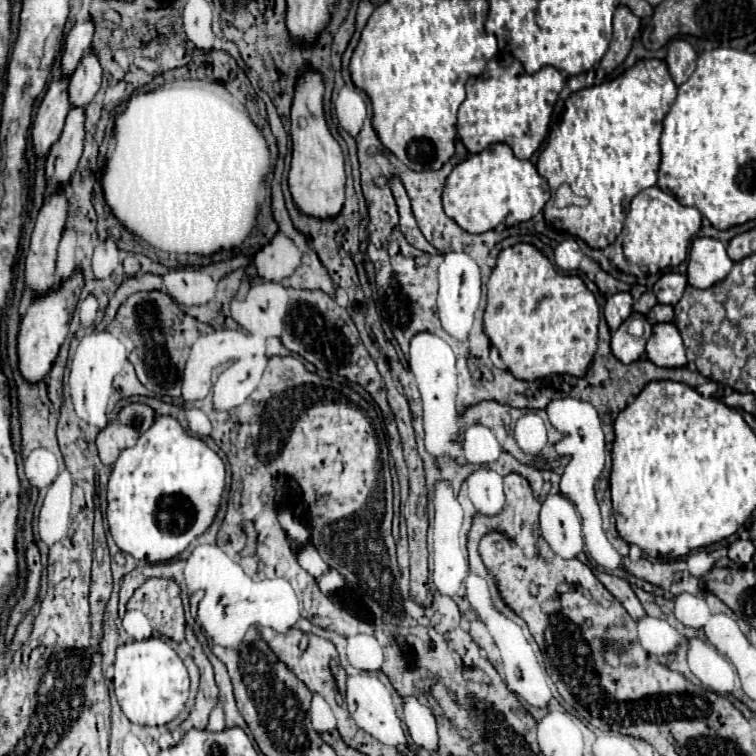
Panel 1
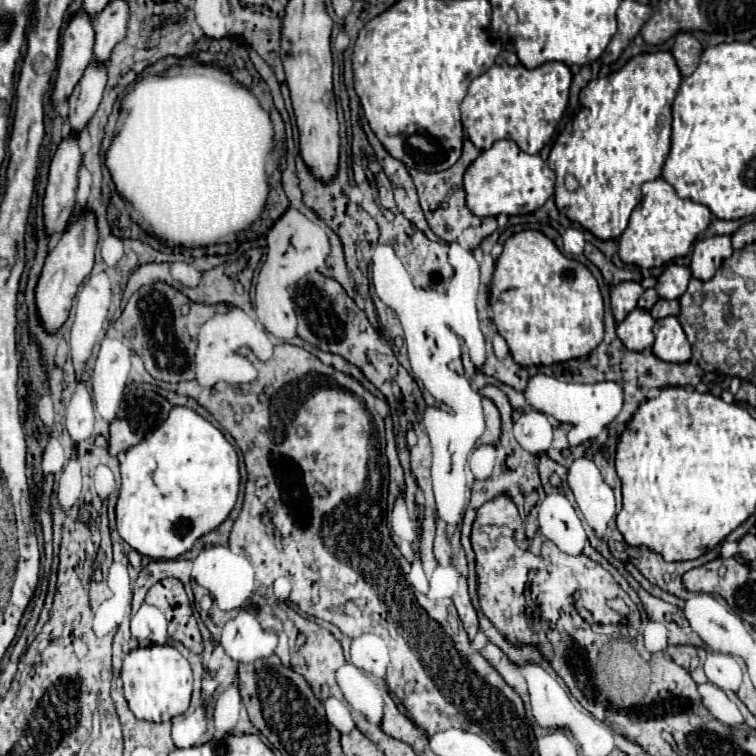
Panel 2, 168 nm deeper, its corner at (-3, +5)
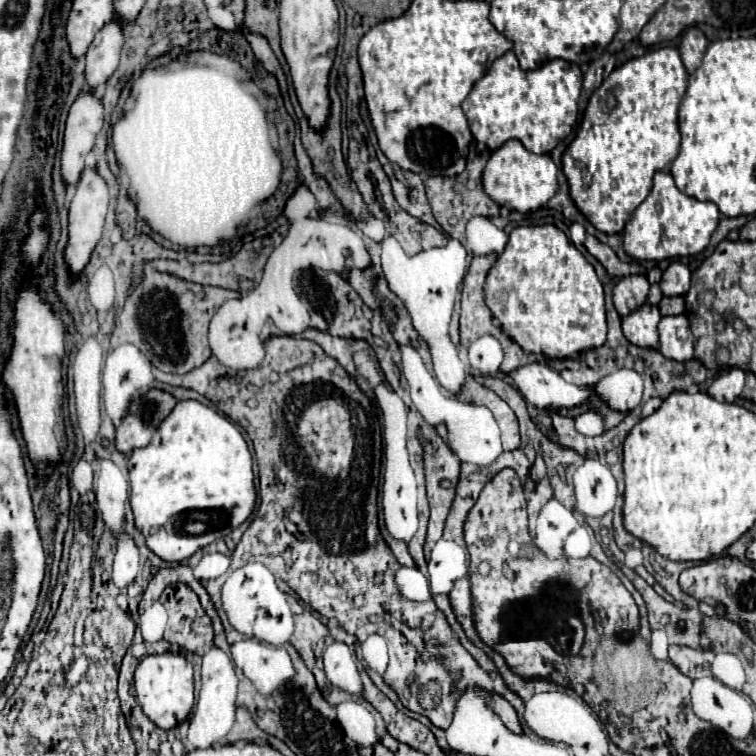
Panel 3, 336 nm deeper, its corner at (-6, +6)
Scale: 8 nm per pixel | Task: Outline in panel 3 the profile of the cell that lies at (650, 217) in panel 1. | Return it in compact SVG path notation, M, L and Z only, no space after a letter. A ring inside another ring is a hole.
M657 172L649 196L631 214L625 232L623 248L635 260L665 260L703 252L719 224L719 208L713 202L695 200L677 190L669 172Z

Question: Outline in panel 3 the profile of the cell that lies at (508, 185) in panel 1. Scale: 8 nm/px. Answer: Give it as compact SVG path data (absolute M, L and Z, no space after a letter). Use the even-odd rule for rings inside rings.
M509 140L491 154L483 172L483 186L499 206L517 212L535 212L557 192L557 166L549 154L531 154L519 140Z

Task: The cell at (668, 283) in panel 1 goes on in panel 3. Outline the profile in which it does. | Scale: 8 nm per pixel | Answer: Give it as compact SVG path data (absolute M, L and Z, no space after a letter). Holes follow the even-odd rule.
M671 262L669 268L663 272L663 278L659 282L665 296L683 296L689 290L691 272L681 262Z

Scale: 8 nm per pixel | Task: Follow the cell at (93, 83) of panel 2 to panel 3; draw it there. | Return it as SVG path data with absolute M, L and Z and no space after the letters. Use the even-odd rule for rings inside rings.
M113 16L103 26L103 30L99 30L99 34L95 36L95 40L87 50L85 78L87 78L87 88L91 92L95 92L99 84L107 82L107 78L117 70L123 42L125 42L125 36L121 28L121 18Z

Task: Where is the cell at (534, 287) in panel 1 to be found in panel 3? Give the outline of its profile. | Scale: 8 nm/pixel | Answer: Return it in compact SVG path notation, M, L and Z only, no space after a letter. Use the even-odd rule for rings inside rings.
M553 224L543 226L519 226L509 234L505 250L491 266L485 286L485 304L493 316L501 322L501 328L525 350L543 354L547 358L567 358L573 352L591 350L603 346L607 336L603 286L589 260L567 240L565 232Z

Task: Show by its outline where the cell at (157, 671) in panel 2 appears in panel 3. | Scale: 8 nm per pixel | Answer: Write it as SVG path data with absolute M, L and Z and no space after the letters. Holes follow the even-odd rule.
M171 652L161 656L145 656L135 670L135 690L137 702L151 722L165 730L175 728L189 718L193 708L193 664L187 662L185 656Z

